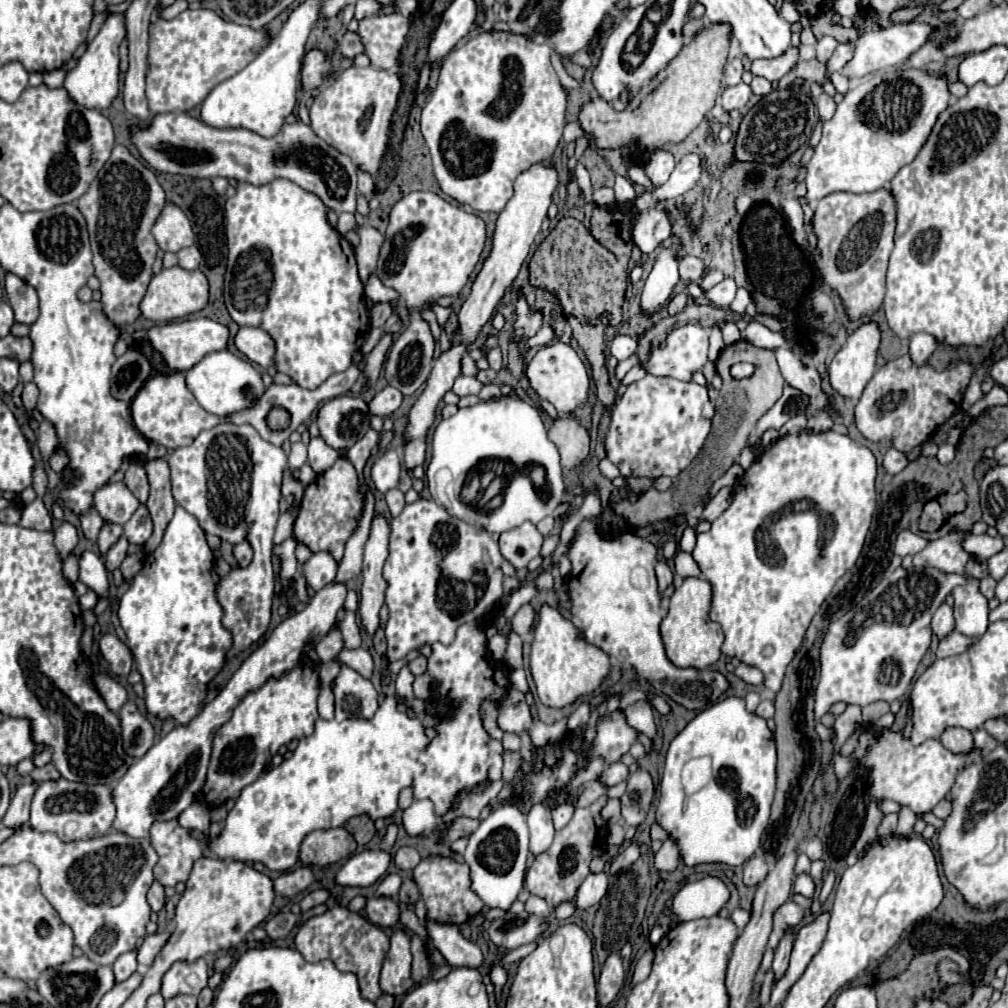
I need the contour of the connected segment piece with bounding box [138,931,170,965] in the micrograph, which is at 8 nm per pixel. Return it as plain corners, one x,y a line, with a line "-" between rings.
170,931
156,933
156,935
148,935
144,939
144,943
140,945
140,949
138,949
138,963
140,965
150,965
154,961
154,957
160,953
160,949
166,943
168,935
170,935

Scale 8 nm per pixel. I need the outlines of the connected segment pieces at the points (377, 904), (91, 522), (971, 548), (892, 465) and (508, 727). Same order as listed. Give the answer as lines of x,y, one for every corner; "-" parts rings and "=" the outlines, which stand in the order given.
368,897
364,911
378,927
392,927
398,923
398,905
390,897
=
90,507
90,511
86,511
86,513
82,513
82,515
80,515
82,531
84,531
84,535
86,535
88,539
92,539
92,541
96,541
96,539
98,539
98,533
100,533
102,523
104,523
104,521
102,521
102,517
98,515
96,507
=
968,535
964,539
964,549
980,559
988,559
990,555
998,553
1002,547
1006,545
1004,539
996,539
996,537
990,537
990,535
=
892,447
892,449
884,455
882,465
884,465
884,469
886,469
890,475
896,475
898,471
902,471
902,469
908,465
908,459
906,459
906,455
904,455
902,451
898,451
898,449
=
524,701
516,703
516,705
504,705
500,709
498,727
502,731
522,735
528,731
530,725
532,725
532,715
530,715
530,707

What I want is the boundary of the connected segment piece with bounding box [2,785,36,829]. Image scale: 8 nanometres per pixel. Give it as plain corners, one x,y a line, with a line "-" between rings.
20,785
20,787
18,787
16,795
14,795
12,801
10,801
10,809
8,809
8,813
4,815
4,819
2,819
4,827
18,829
18,827
22,827
22,825
28,823
30,801
32,801
34,789
36,789
36,785

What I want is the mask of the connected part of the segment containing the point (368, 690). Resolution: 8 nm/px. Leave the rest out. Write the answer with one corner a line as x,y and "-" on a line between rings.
342,665
334,679
334,697
336,721
372,719
374,711
378,711
378,693
374,685
346,665

